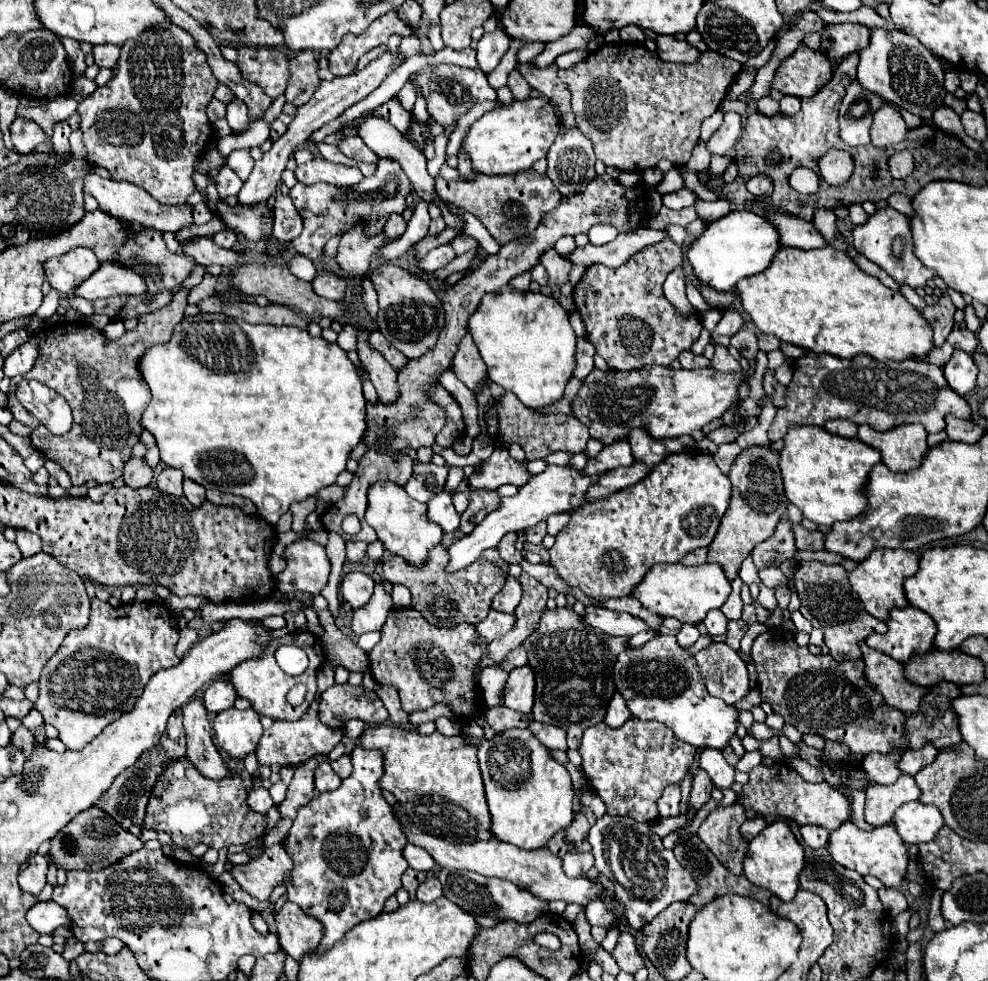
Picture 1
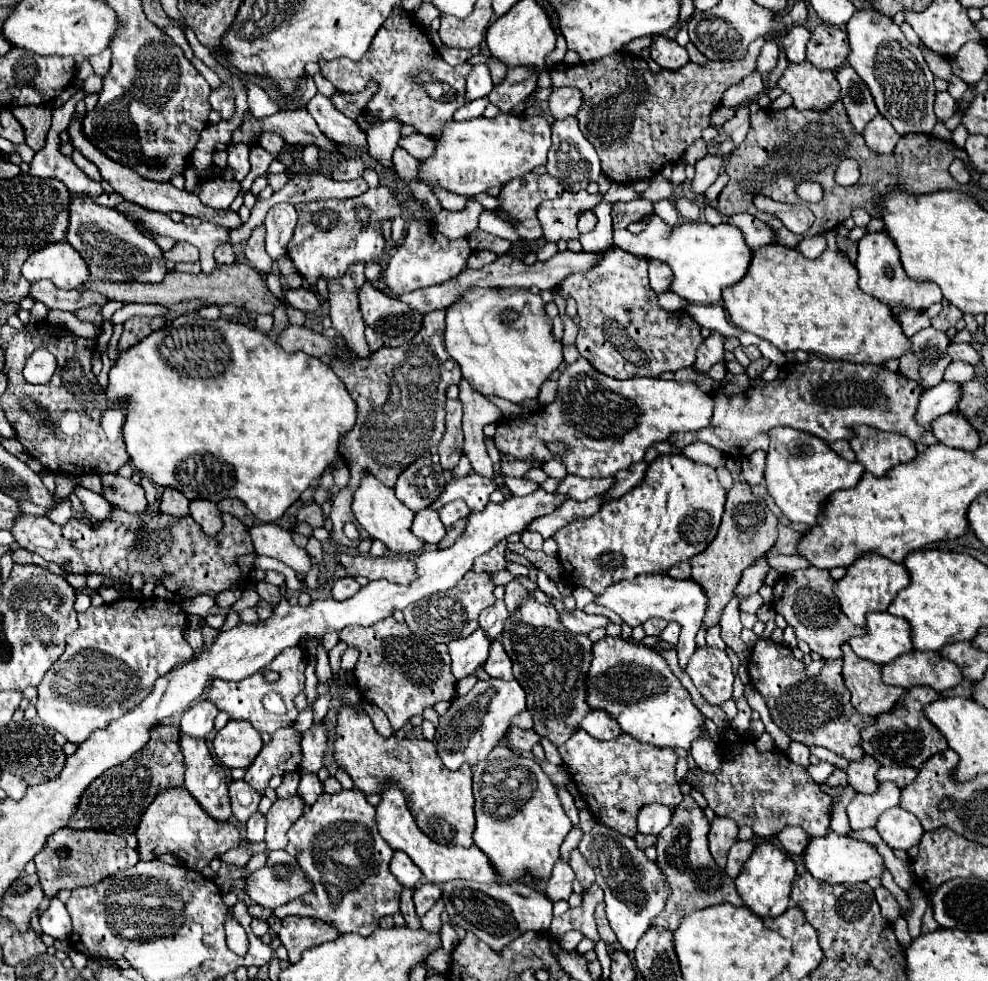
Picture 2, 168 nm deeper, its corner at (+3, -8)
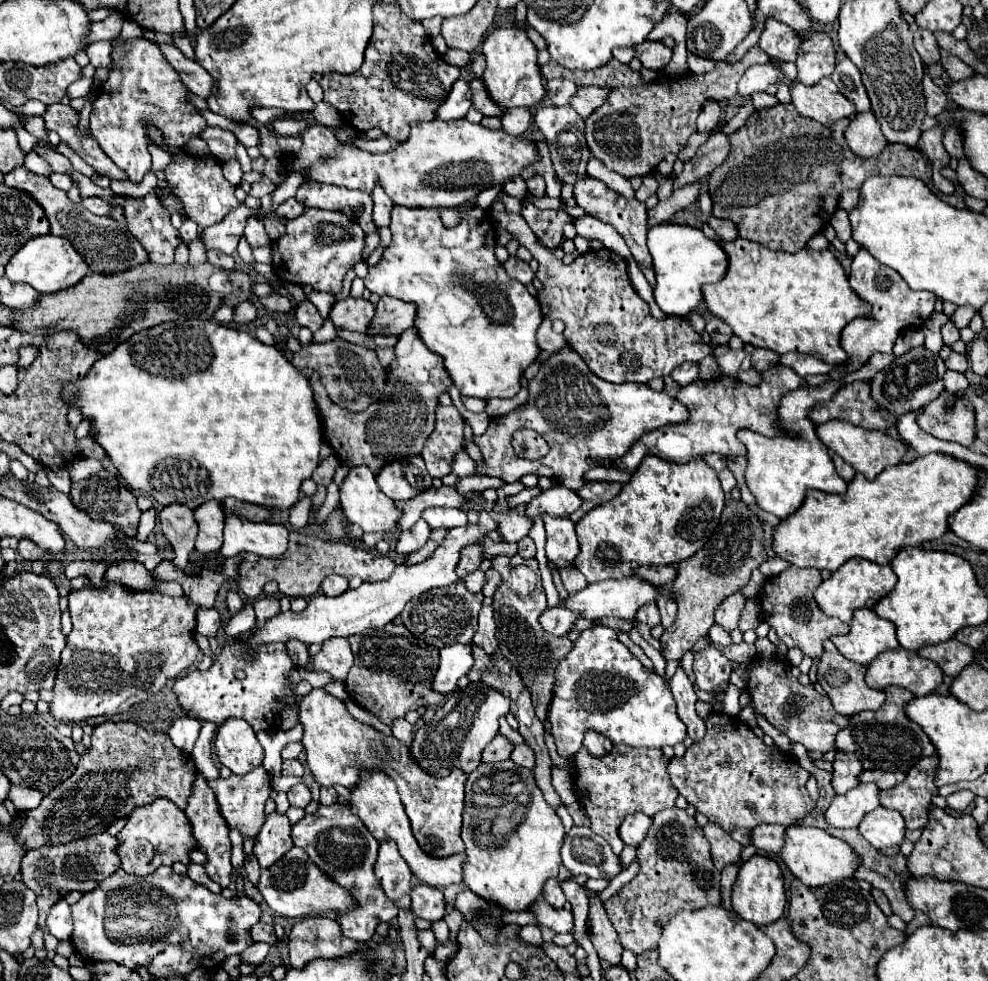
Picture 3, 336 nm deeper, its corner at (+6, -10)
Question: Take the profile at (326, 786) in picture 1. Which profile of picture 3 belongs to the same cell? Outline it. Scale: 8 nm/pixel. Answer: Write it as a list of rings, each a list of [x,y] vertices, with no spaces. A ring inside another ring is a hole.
[[[303,782],[297,784],[297,786],[293,786],[287,792],[287,796],[289,796],[291,806],[297,806],[297,808],[307,808],[307,804],[311,802],[311,792],[309,792],[309,788]]]

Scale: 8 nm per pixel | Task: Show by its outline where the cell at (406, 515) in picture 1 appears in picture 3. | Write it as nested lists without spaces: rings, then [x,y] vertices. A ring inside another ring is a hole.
[[[357,466],[351,468],[341,484],[341,508],[351,524],[357,524],[363,532],[381,532],[381,534],[393,534],[399,528],[399,516],[401,510],[397,510],[395,502],[387,498],[381,488],[375,482],[375,476],[369,468]]]

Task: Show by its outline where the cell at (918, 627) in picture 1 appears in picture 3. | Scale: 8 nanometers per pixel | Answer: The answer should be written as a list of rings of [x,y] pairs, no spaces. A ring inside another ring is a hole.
[[[867,608],[855,610],[849,634],[833,636],[831,642],[845,658],[865,666],[871,664],[881,652],[899,648],[895,626]]]

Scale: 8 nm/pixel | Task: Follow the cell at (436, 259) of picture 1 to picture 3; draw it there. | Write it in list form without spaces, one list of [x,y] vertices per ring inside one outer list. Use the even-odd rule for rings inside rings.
[[[395,206],[391,212],[393,240],[383,250],[381,260],[369,268],[365,276],[365,288],[383,296],[393,296],[405,302],[415,302],[419,308],[415,326],[425,346],[443,356],[445,368],[449,370],[455,386],[463,396],[477,398],[513,398],[521,388],[523,372],[537,362],[541,348],[537,344],[537,330],[543,314],[537,298],[527,288],[509,278],[495,260],[495,232],[489,220],[489,212],[475,208],[455,228],[445,228],[439,218],[439,210],[409,210]]]

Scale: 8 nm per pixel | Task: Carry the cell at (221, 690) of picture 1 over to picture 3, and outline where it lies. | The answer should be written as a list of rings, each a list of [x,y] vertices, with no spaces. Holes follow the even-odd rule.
[[[181,716],[173,722],[171,730],[169,730],[169,738],[173,740],[173,744],[177,748],[181,748],[183,752],[191,754],[197,738],[199,738],[199,730],[201,730],[201,722],[199,718],[193,716]]]

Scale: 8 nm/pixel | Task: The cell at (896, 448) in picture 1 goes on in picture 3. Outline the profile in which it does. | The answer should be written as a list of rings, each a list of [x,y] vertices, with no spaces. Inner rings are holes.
[[[829,420],[821,426],[817,426],[817,436],[819,440],[831,448],[835,454],[839,454],[847,464],[851,464],[857,472],[861,472],[865,478],[873,480],[877,478],[877,474],[881,474],[887,466],[893,466],[893,464],[899,464],[907,452],[907,448],[887,436],[887,434],[881,434],[877,430],[865,430],[865,428],[859,428],[859,426],[853,426],[851,422],[841,422],[841,420]]]

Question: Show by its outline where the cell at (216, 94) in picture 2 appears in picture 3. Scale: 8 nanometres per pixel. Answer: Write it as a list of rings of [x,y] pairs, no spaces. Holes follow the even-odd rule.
[[[161,44],[161,52],[169,60],[169,64],[179,72],[183,84],[191,92],[195,92],[201,98],[205,98],[205,94],[213,94],[213,80],[209,78],[209,72],[201,64],[185,58],[181,50],[169,44]]]

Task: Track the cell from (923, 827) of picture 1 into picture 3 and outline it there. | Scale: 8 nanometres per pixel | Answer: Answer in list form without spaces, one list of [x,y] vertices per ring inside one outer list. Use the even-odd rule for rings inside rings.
[[[879,806],[869,812],[859,824],[861,836],[877,850],[889,846],[901,846],[905,840],[905,820],[897,810],[889,810]]]

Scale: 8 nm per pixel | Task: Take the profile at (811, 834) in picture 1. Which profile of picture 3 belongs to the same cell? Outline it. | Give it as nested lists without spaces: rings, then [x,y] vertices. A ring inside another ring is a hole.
[[[763,824],[753,830],[753,846],[767,854],[779,854],[785,838],[785,828],[777,824]]]

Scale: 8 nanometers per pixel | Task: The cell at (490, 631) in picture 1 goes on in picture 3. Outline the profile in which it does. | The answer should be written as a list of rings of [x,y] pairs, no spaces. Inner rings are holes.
[[[453,644],[441,648],[439,670],[433,680],[433,688],[441,694],[455,690],[457,680],[465,676],[473,666],[473,646],[471,644]]]

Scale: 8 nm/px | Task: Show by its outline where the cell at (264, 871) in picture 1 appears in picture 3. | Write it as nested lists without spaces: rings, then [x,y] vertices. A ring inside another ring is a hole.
[[[293,846],[277,864],[261,870],[261,878],[257,884],[257,890],[269,904],[269,908],[281,916],[317,916],[317,914],[327,914],[333,910],[351,910],[355,906],[355,900],[351,894],[337,886],[333,880],[329,880],[311,860],[309,856]]]

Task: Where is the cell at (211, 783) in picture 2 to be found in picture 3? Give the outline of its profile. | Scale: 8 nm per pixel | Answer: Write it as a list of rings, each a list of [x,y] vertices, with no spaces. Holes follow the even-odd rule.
[[[199,772],[195,782],[193,782],[193,794],[189,796],[185,814],[193,826],[193,834],[197,838],[197,846],[201,852],[207,854],[207,864],[205,870],[209,874],[211,880],[215,880],[217,884],[221,884],[223,888],[227,888],[231,884],[231,874],[233,874],[233,866],[231,866],[231,840],[229,840],[229,826],[225,822],[225,818],[221,818],[221,812],[217,812],[217,798],[213,794],[213,790],[207,784],[207,778]]]

